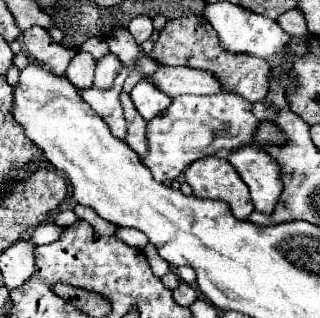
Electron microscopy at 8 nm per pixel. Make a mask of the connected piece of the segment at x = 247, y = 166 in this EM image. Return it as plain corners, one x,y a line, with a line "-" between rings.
241,147
233,151
227,161
247,183
255,209
269,215
281,195
279,165
257,147

